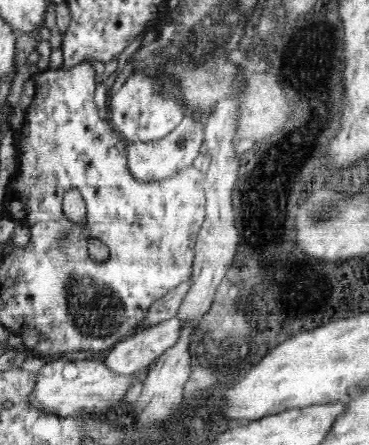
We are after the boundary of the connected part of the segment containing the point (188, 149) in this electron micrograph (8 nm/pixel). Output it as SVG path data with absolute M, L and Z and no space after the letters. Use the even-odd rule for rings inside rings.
M187 114L170 134L154 142L127 143L127 165L132 176L142 182L170 179L178 171L187 171L200 152L204 140L204 120Z

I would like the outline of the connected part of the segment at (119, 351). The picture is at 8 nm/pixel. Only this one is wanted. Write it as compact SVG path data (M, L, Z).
M176 314L138 335L129 335L112 347L102 362L116 375L142 376L154 360L176 344L182 326L184 322Z

